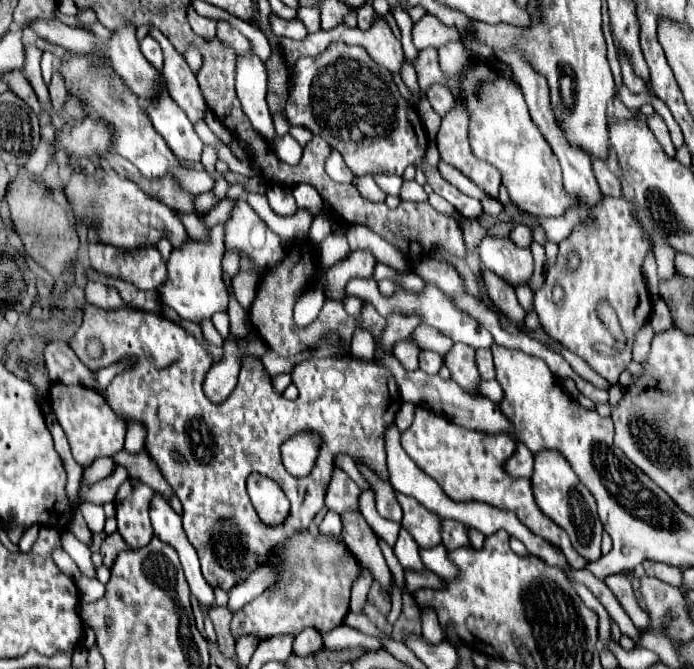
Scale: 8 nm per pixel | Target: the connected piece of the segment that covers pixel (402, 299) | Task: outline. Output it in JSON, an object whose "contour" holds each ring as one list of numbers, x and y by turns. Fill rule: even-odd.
{"contour":[[352,278,348,284,346,284,346,296,358,296,362,298,364,302,370,302,380,316,388,318,392,314,402,314,402,316,418,316,420,318,420,324,426,324,430,328,436,328,440,334,448,336,452,342,462,342,462,344,468,344,472,346,474,350,478,348,490,348,494,344,494,338,466,312,458,310,452,302,450,296,446,296,440,288,428,284,420,294,416,292,404,292,404,290,398,290,396,294,392,296,382,296,378,292,378,286,374,280,364,280,364,278]]}

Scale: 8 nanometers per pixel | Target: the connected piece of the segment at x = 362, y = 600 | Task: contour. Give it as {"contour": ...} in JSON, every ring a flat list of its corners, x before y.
{"contour":[[360,564,360,574,356,576,356,582,352,584,352,602,350,602,350,610,362,612,362,606,366,604,366,594,370,590,372,584,372,572]]}

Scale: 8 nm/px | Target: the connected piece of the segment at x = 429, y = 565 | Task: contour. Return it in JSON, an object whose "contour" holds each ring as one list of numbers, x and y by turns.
{"contour":[[442,544,436,548,420,549,419,553,426,570,438,576,456,576,456,570,448,564,448,550]]}

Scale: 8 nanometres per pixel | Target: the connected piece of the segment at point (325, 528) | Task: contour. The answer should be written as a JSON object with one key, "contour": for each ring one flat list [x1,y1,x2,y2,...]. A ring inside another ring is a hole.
{"contour":[[328,512,326,518,322,520,322,524,318,526,318,532,324,534,324,536,342,538,342,520,340,520,340,516,336,516,334,512]]}

